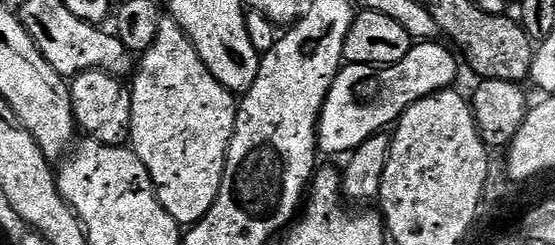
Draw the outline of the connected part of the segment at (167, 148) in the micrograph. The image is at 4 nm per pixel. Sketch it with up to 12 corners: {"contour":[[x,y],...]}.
{"contour":[[161,17],[130,149],[181,227],[220,191],[237,95]]}

